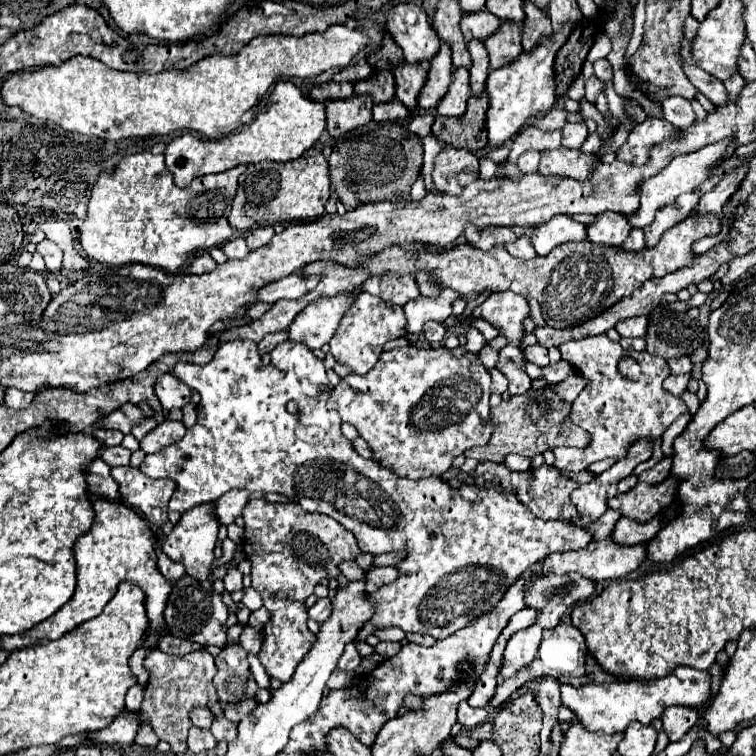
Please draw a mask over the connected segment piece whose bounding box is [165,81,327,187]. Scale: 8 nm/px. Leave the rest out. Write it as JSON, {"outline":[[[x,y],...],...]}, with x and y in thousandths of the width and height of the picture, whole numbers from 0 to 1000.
{"outline":[[[366,107],[356,126],[356,142],[348,144],[337,160],[316,176],[292,184],[263,184],[253,176],[231,181],[218,197],[221,224],[229,229],[234,247],[247,247],[258,234],[274,229],[292,229],[319,216],[343,213],[385,213],[401,205],[430,173],[430,136],[411,134],[385,107]]]}

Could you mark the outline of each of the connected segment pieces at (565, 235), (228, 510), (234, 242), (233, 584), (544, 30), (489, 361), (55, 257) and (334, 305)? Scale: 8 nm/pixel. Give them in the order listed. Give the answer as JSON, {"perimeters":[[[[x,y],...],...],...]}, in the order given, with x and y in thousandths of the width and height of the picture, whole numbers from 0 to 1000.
{"perimeters":[[[[750,284],[729,287],[729,292],[708,300],[708,303],[692,303],[692,300],[679,300],[681,311],[700,311],[710,337],[724,337],[731,327],[750,321],[750,319],[771,319],[774,313],[774,298],[758,292]]],[[[311,647],[311,649],[290,657],[290,663],[284,668],[287,668],[287,684],[290,684],[292,694],[303,694],[319,681],[321,671],[329,663],[329,655],[332,652],[327,652],[327,647]]],[[[311,311],[308,316],[303,316],[298,324],[292,324],[292,332],[303,340],[303,343],[321,343],[329,329],[327,329],[327,321],[319,311]]],[[[300,745],[298,750],[300,750],[300,761],[295,763],[298,779],[300,779],[303,784],[308,784],[308,782],[313,782],[313,779],[321,779],[321,771],[319,771],[319,763],[321,763],[321,761],[313,755],[313,750],[306,747],[306,745]]],[[[692,1],[692,15],[694,15],[694,28],[689,36],[689,57],[694,67],[702,67],[718,46],[729,46],[729,28],[726,20],[718,12],[708,12],[702,1]]],[[[642,456],[639,464],[634,467],[634,475],[636,475],[636,480],[639,480],[644,488],[652,488],[657,481],[659,464],[653,463],[652,459],[647,459],[647,456]]],[[[57,316],[54,321],[49,321],[49,335],[60,343],[60,351],[62,351],[62,356],[65,356],[67,361],[73,361],[73,358],[81,356],[83,335],[81,335],[81,329],[78,329],[70,319]]],[[[464,388],[459,393],[448,390],[417,396],[417,401],[406,403],[385,427],[382,448],[403,454],[409,462],[427,459],[446,438],[451,419],[470,401],[470,393],[472,388]]]]}

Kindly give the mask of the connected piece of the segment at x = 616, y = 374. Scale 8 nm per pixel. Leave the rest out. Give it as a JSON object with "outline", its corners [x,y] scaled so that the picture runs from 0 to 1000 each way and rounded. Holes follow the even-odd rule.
{"outline":[[[787,443],[766,451],[750,451],[742,459],[742,470],[750,480],[758,483],[758,488],[771,496],[779,509],[766,520],[766,525],[755,536],[753,554],[774,567],[782,578],[776,594],[761,594],[761,591],[737,591],[731,594],[734,602],[734,618],[739,623],[774,623],[782,612],[798,610],[803,604],[824,607],[829,602],[829,594],[853,578],[869,581],[877,575],[877,570],[903,546],[909,546],[906,533],[898,525],[888,525],[877,515],[877,501],[888,493],[882,485],[882,478],[866,470],[858,470],[856,464],[827,464],[819,454],[811,454],[800,443]],[[824,472],[835,472],[845,480],[848,496],[843,501],[832,501],[821,496],[819,478]]]}

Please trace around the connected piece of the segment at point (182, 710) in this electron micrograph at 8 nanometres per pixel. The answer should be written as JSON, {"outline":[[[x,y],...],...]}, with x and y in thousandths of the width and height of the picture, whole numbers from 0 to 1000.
{"outline":[[[200,858],[192,869],[192,885],[197,888],[197,903],[187,933],[189,951],[200,956],[213,980],[226,985],[231,999],[242,999],[247,993],[247,967],[253,962],[250,940],[261,933],[274,935],[276,927],[290,927],[279,903],[287,888],[284,872],[274,864],[274,858],[263,858],[247,866],[221,866],[210,858]]]}

